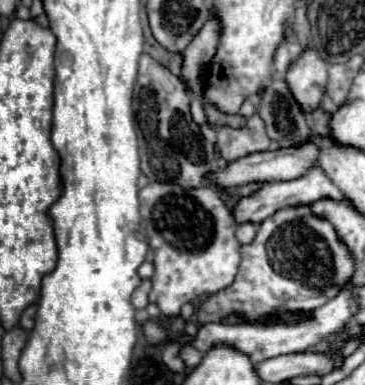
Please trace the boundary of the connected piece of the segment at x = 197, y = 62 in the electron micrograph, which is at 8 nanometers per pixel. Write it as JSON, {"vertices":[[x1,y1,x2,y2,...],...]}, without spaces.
{"vertices":[[211,16,205,26,199,30,199,34,189,42,189,46,183,50,183,78,191,84,193,94,201,96,203,84,199,78,201,66,209,64,213,54,217,52,221,38,221,20,217,16]]}

